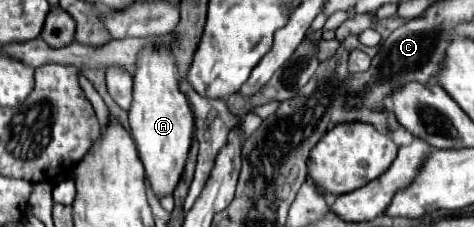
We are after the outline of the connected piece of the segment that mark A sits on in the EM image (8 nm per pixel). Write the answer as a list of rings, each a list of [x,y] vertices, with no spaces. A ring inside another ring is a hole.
[[[143,49],[133,73],[133,105],[129,109],[129,127],[145,167],[153,193],[161,199],[173,195],[193,139],[193,115],[187,99],[181,95],[175,77],[175,57],[169,49]]]

